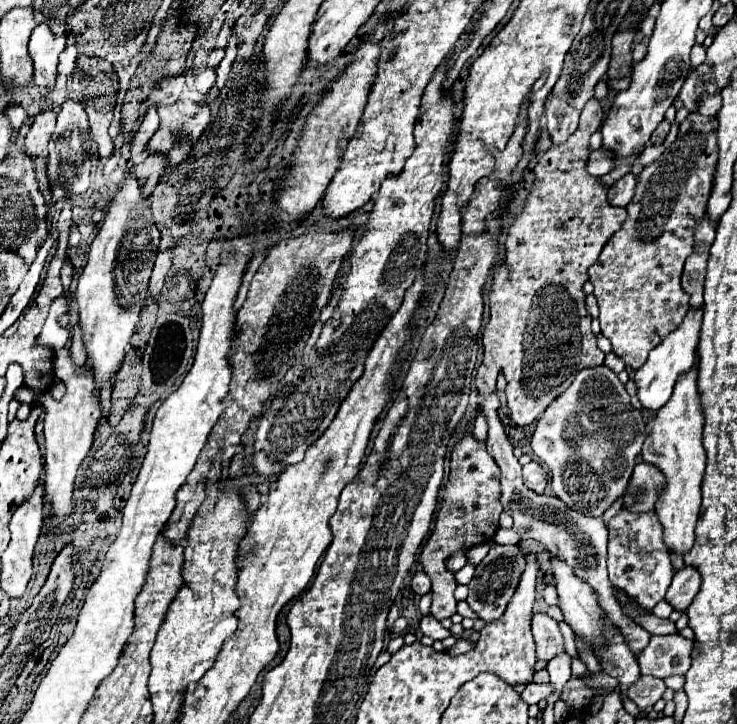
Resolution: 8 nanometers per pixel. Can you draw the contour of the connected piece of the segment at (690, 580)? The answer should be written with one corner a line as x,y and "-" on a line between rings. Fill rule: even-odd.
684,565
684,569
674,573
672,585
668,587
668,593
666,593
666,601
674,609
686,609
696,597
696,593
700,591
700,583
702,583
702,577
698,569
694,569
692,565

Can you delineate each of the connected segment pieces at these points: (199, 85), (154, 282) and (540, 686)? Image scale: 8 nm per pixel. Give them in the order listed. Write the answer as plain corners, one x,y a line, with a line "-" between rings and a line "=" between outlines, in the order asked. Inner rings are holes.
204,69
204,71
196,77
196,89
198,89
202,95
206,95
206,93
212,89
214,81
216,81
214,69
=
164,249
158,253
156,257
156,265
154,265
154,271
152,271
152,277
150,277
150,295
158,295
160,289
162,289
162,283
164,283
164,277
168,273
168,269
172,267
172,251
174,249
=
528,683
526,689
522,691
522,699
532,705
532,703
540,703
542,699
548,699
554,691
554,685
552,683

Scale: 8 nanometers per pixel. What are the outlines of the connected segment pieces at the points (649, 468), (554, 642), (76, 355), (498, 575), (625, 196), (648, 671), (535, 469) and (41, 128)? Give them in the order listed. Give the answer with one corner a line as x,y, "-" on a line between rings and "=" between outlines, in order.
638,463
628,481
628,489
624,493
624,509
632,513
648,513
656,507
660,493
664,491
664,475
658,467
648,463
=
546,613
532,615
532,635
536,641
538,659
548,661
564,651
562,633
558,629
558,623
554,619
550,619
=
74,325
74,329
72,329
72,344
69,350
73,363
78,366
84,365
87,360
87,353
81,340
82,331
78,325
=
490,541
490,551
488,555
482,559
482,563
476,567
476,575
472,577
470,581
470,595
468,595
468,605
476,611
476,615
484,621
494,621
498,619
508,601
512,599
514,591
516,591
516,585
520,581
520,575
524,573
524,567
526,567
526,555
522,553
520,545
500,545
500,543
494,543
=
628,173
622,179
618,179
614,183
614,187
612,187
612,193
608,191
610,203
616,205
616,207
626,207
632,201
632,197
634,197
636,183
638,183
638,177
634,173
=
680,633
654,635
648,647
640,653
640,673
666,679
670,675
686,675
692,665
694,639
684,639
=
530,461
528,465
524,465
524,485
528,489
534,489
536,493
544,493
546,481
548,481
548,475
540,463
=
50,111
34,117
34,123
30,125
30,131
26,135
26,155
40,161
48,157
48,141
54,133
54,125
56,125
56,115

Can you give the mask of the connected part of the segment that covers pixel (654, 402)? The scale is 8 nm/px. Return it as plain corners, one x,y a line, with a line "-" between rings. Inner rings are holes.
690,307
684,321
672,333
668,333
660,345
656,345
650,351
646,363
636,371
634,381
638,385
638,399
644,409
660,409
670,399
678,377
692,369
694,359
696,359
696,345
698,345
698,337
700,337
702,315
704,315
702,307

